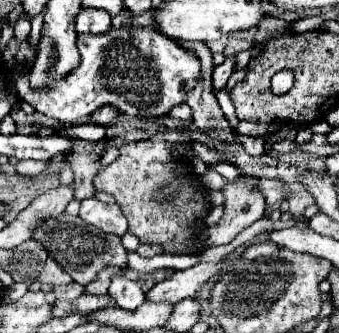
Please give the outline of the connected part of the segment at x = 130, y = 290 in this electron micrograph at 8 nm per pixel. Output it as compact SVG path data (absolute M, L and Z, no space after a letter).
M125 275L115 277L111 281L109 287L109 295L115 299L115 303L127 311L135 311L137 307L141 307L141 303L145 301L145 293L141 291L137 281L129 281Z

